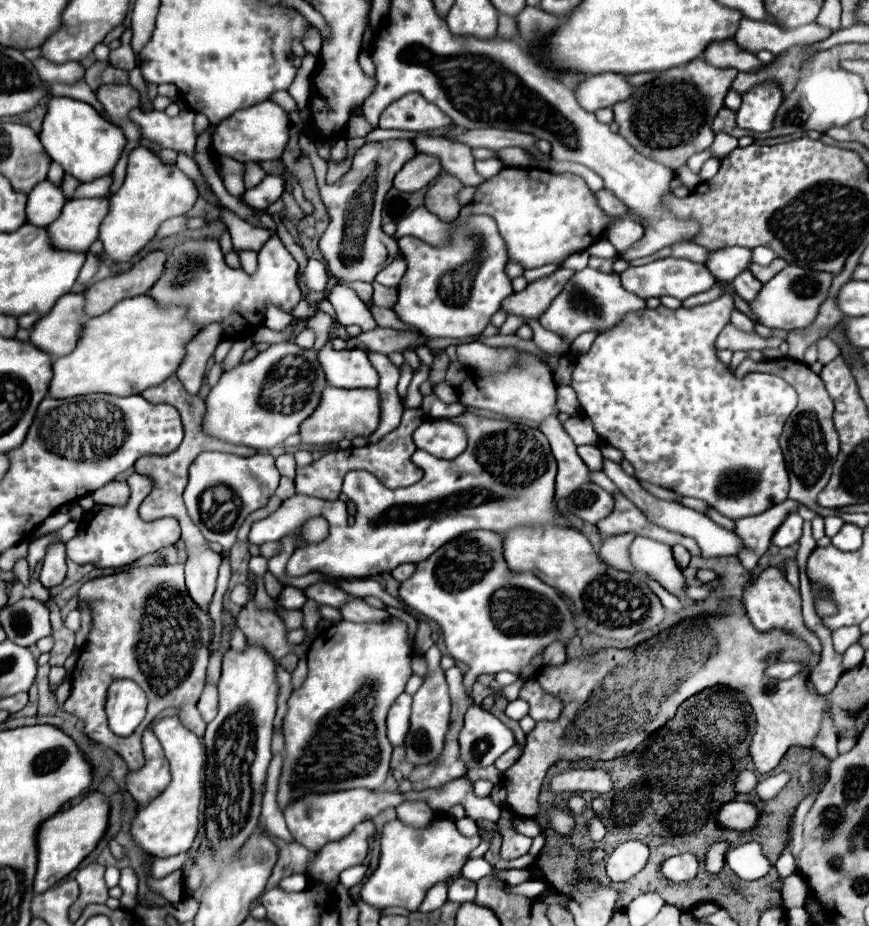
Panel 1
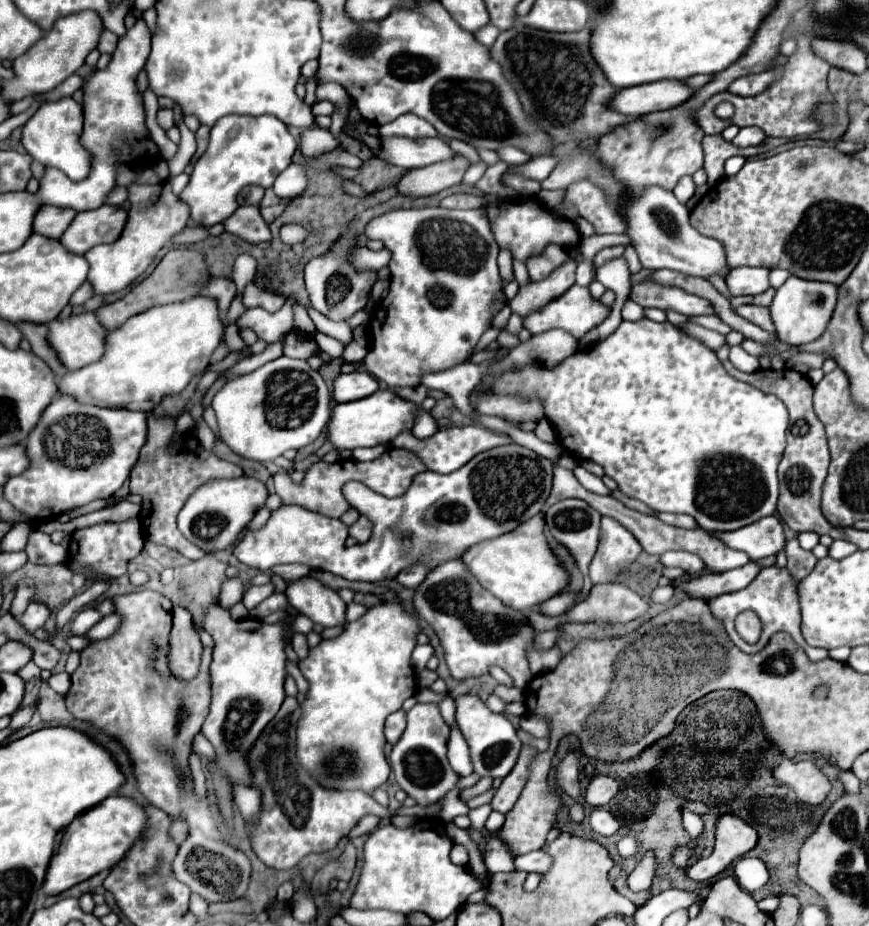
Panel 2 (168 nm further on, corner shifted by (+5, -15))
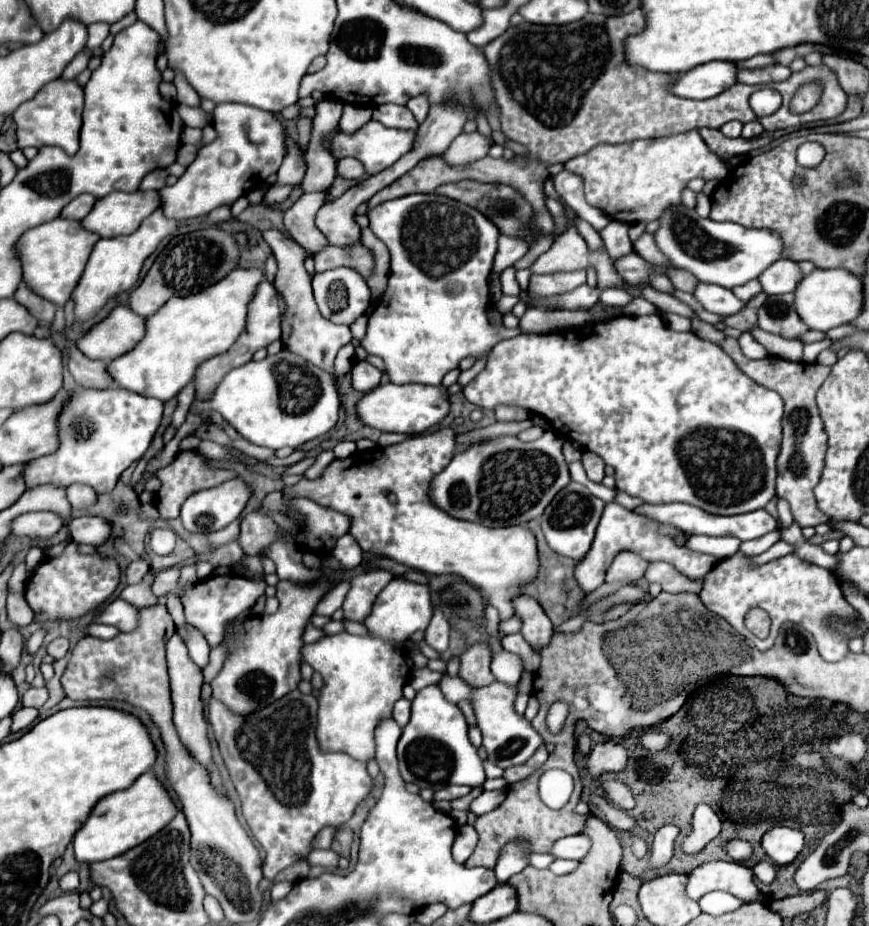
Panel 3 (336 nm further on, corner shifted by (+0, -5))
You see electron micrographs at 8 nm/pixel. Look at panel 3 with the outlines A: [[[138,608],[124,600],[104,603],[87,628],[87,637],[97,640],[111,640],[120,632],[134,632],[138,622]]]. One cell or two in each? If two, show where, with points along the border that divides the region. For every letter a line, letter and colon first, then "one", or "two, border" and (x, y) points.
A: two, border (93, 622), (113, 624), (120, 631)

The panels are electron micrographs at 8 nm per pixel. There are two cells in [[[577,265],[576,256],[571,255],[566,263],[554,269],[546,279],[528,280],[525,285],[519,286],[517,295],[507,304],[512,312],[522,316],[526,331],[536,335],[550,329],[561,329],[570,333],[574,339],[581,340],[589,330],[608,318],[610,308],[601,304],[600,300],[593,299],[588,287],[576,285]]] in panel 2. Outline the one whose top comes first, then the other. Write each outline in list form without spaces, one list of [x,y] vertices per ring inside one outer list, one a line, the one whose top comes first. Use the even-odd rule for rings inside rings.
[[[570,256],[566,263],[562,263],[557,269],[541,281],[528,280],[525,285],[519,286],[517,295],[508,301],[508,307],[512,312],[518,313],[524,318],[531,311],[538,311],[553,299],[563,295],[569,287],[576,284],[576,256]]]
[[[574,284],[563,295],[553,299],[553,301],[549,301],[545,307],[528,313],[522,322],[523,328],[531,332],[532,335],[544,333],[544,331],[550,331],[550,329],[561,329],[566,331],[566,333],[570,333],[574,339],[581,340],[589,330],[604,322],[605,318],[608,318],[609,313],[610,308],[601,304],[600,300],[591,297],[588,287]]]

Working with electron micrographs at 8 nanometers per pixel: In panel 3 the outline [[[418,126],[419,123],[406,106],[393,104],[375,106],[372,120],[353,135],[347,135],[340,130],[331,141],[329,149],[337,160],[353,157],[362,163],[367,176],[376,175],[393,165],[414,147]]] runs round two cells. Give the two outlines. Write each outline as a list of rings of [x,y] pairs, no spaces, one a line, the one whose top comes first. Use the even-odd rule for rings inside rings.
[[[384,104],[375,106],[372,120],[379,121],[387,128],[418,130],[419,126],[409,109],[403,105]]]
[[[370,120],[353,135],[347,135],[340,130],[331,141],[329,149],[337,160],[350,157],[358,159],[366,170],[367,176],[371,176],[383,172],[395,161],[398,161],[400,157],[406,155],[414,147],[416,138],[417,130],[387,128],[379,121]]]

